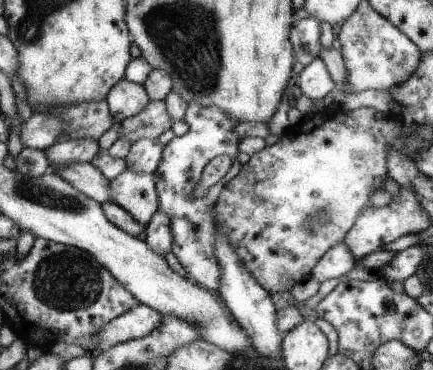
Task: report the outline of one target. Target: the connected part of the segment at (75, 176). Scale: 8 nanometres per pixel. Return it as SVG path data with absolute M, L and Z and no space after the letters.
M91 162L58 166L54 172L99 204L113 202L110 200L110 180Z

